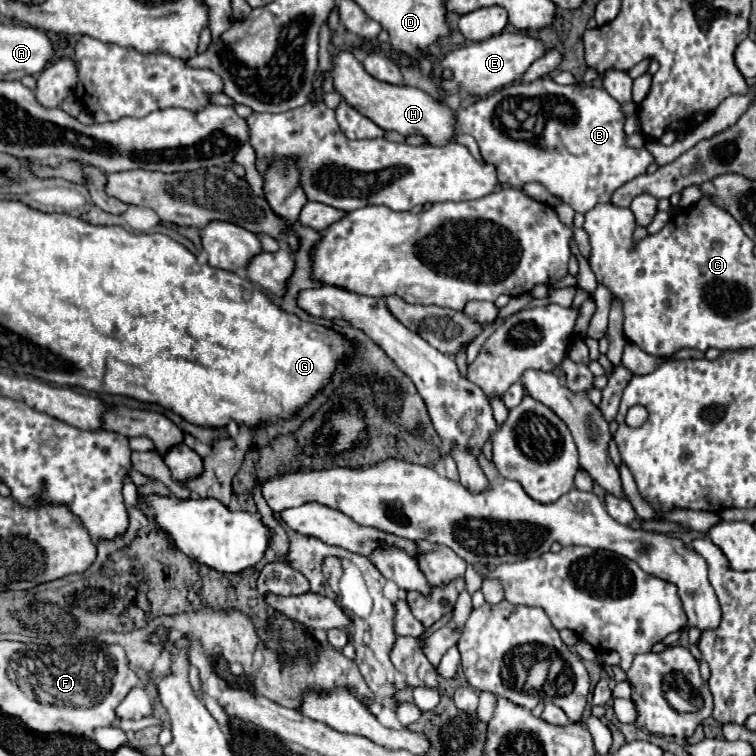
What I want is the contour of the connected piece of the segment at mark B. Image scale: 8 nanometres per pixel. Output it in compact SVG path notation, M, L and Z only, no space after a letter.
M550 77L532 83L516 81L484 99L478 99L470 107L456 111L456 119L460 131L476 139L486 163L496 167L500 183L512 187L522 187L530 181L542 183L550 195L568 203L576 213L586 213L598 203L608 203L618 187L646 173L648 165L654 163L654 157L646 147L634 149L626 145L626 115L622 105L610 97L606 89L596 89L592 85L564 87L554 83Z

